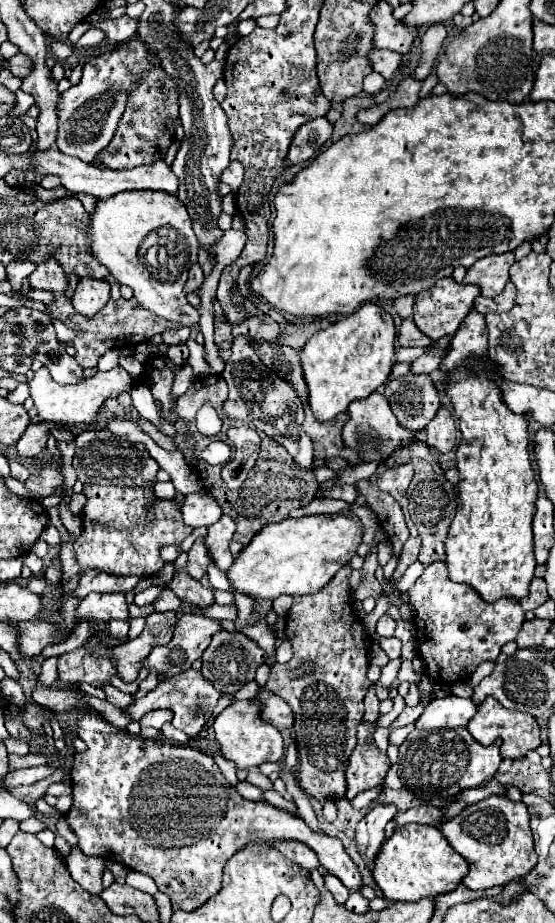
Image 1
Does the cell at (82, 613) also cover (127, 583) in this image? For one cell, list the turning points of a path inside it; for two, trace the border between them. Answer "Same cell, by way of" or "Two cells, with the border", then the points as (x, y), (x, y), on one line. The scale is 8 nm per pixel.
Two cells, with the border (82, 598), (87, 597), (87, 595), (89, 595), (89, 593), (92, 592), (96, 594), (109, 594), (116, 592), (125, 594)

